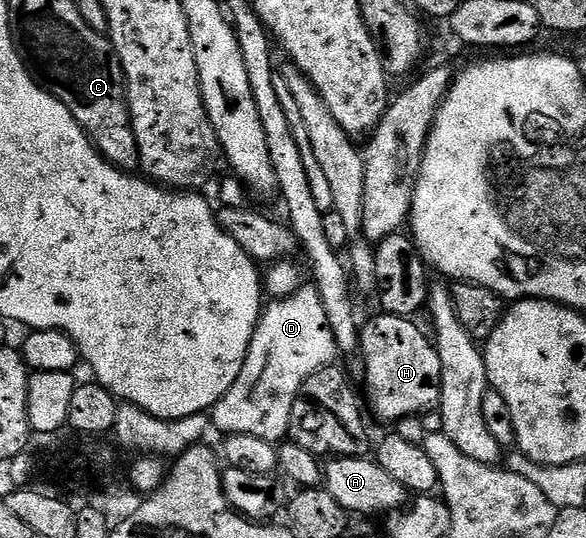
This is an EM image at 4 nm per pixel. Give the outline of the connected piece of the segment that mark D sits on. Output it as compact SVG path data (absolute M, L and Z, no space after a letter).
M303 284L291 296L279 298L270 301L268 305L262 309L261 319L257 321L257 327L253 333L253 339L249 345L247 352L247 360L243 360L243 368L239 372L239 376L235 380L235 384L231 384L231 388L227 388L227 392L213 405L211 411L211 426L214 431L222 430L222 435L242 434L243 436L259 436L259 440L267 440L274 444L280 443L282 439L288 435L289 425L291 424L291 408L295 408L295 400L299 396L299 392L303 388L303 384L307 380L307 376L315 376L315 372L319 372L319 368L324 366L332 366L338 361L339 351L335 344L335 332L331 330L331 324L327 320L327 312L323 312L323 300L319 300L319 292L316 286L312 284Z

